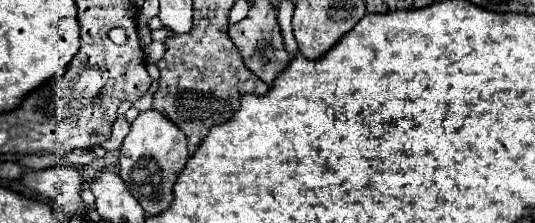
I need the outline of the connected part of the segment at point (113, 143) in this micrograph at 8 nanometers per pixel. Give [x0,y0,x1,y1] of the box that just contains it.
[104,116,130,152]

